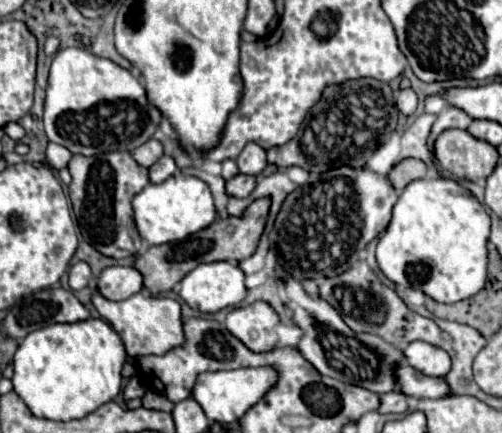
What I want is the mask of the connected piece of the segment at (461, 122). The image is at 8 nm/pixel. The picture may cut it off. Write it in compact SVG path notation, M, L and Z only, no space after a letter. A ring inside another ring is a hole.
M447 106L447 108L437 116L437 120L435 120L435 124L433 124L431 132L429 132L429 140L427 140L433 164L437 164L435 150L433 150L433 144L435 144L437 136L439 136L443 130L449 130L449 128L467 128L467 126L471 124L471 120L473 120L473 118L469 118L463 110L453 108L453 106Z

